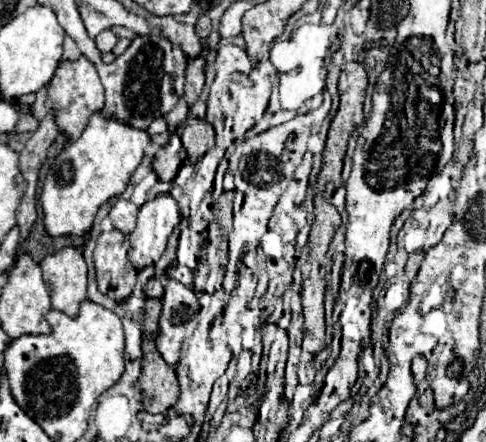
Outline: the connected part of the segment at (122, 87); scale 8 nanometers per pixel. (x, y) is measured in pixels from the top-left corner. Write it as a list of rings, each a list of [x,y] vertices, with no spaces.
[[[147,34],[147,36],[133,38],[131,46],[125,50],[125,60],[119,58],[119,64],[117,66],[107,66],[107,64],[103,64],[99,60],[97,72],[101,76],[101,82],[105,84],[105,106],[103,106],[101,114],[105,118],[113,118],[117,122],[129,124],[129,126],[133,126],[137,130],[147,130],[147,126],[155,118],[165,116],[177,104],[177,100],[183,96],[185,68],[187,68],[187,54],[183,52],[183,48],[171,44],[161,34]]]

